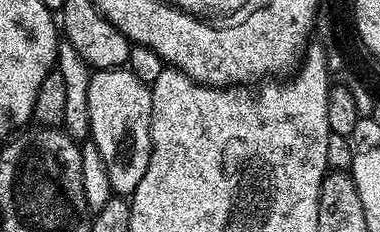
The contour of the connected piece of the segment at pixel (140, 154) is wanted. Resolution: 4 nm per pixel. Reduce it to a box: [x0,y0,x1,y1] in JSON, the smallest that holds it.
[85,67,153,197]

